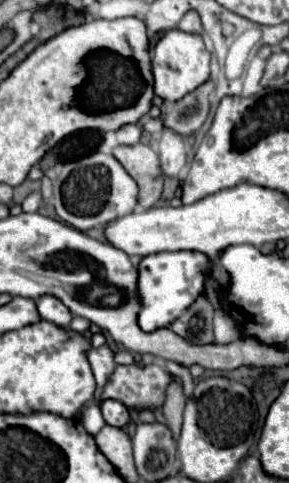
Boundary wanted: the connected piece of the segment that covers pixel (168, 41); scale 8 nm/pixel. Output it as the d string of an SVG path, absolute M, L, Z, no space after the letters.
M168 30L154 48L152 58L152 72L154 72L154 92L166 102L178 102L188 92L194 92L200 84L208 82L210 78L210 52L204 46L202 36L184 30Z

